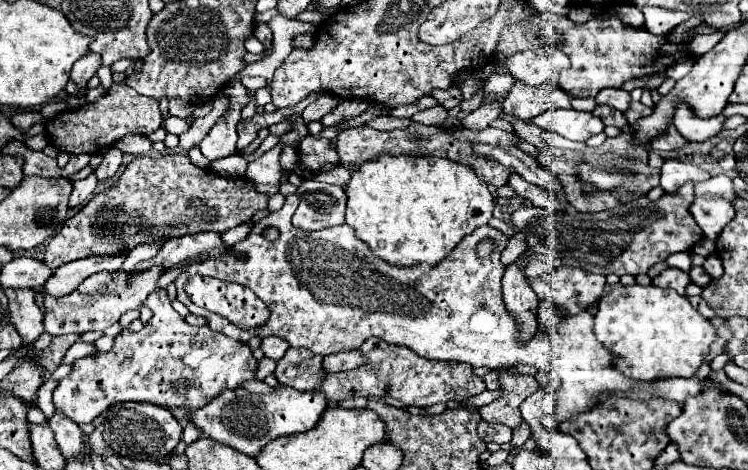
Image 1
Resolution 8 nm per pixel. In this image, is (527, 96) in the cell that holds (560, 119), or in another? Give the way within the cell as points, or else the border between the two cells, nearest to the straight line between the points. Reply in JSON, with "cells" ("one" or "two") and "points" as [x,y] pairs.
{"cells":"two","points":[[531,121],[532,119],[535,119],[538,115],[547,113],[551,110],[568,110],[571,108]]}

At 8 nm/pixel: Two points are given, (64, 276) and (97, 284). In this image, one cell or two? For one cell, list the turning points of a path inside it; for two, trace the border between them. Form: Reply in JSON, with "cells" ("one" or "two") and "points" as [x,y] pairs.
{"cells":"two","points":[[45,297],[60,298],[71,295],[80,286],[80,283],[83,283],[88,277],[96,273],[120,270]]}

